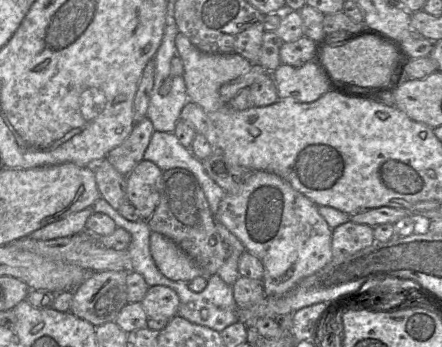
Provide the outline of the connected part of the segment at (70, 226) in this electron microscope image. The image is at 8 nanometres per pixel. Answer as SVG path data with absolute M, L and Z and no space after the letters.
M92 207L85 208L32 232L29 237L46 241L79 234L85 230L86 221L93 212Z

